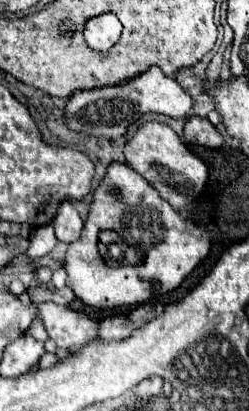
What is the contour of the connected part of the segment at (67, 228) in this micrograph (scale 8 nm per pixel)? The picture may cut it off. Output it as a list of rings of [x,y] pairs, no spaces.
[[[63,201],[57,209],[57,215],[53,217],[53,227],[55,227],[55,235],[59,241],[63,243],[73,243],[79,239],[83,221],[77,213],[77,209],[73,207],[71,201]]]

